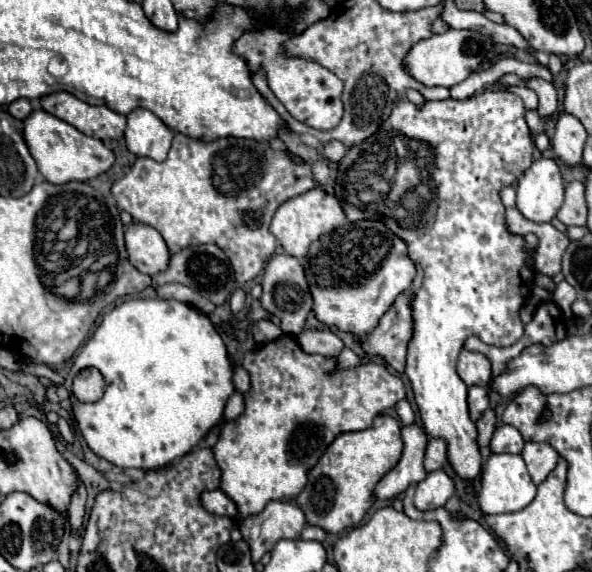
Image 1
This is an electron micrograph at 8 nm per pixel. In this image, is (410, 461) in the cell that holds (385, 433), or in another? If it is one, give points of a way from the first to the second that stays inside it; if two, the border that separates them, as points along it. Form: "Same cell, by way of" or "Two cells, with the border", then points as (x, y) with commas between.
Two cells, with the border (374, 501), (373, 490), (377, 487), (379, 480), (391, 468), (397, 465), (402, 456), (402, 425)

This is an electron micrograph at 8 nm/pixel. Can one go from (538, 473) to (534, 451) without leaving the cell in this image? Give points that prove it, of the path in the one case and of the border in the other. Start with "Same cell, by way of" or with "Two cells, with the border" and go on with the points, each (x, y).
Same cell, by way of (536, 462)

